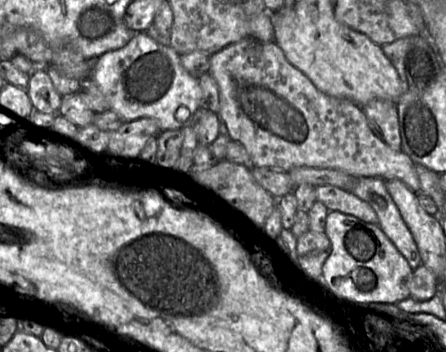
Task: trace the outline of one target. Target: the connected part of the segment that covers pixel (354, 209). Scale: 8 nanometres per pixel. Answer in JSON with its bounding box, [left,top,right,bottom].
[315,186,378,224]

